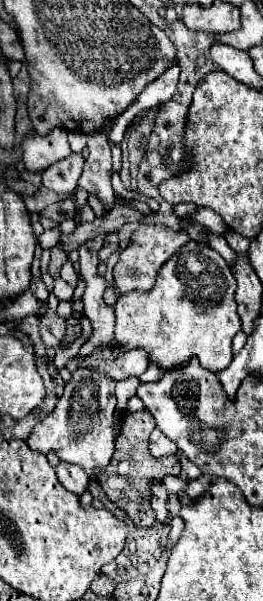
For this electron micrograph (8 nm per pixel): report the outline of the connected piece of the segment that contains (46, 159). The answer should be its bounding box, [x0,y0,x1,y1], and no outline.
[20,129,72,173]

